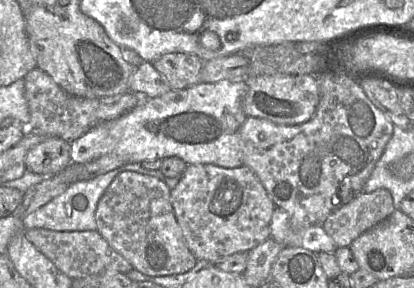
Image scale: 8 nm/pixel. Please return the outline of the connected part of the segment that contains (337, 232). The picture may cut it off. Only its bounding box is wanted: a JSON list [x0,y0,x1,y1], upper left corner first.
[321,190,395,247]

